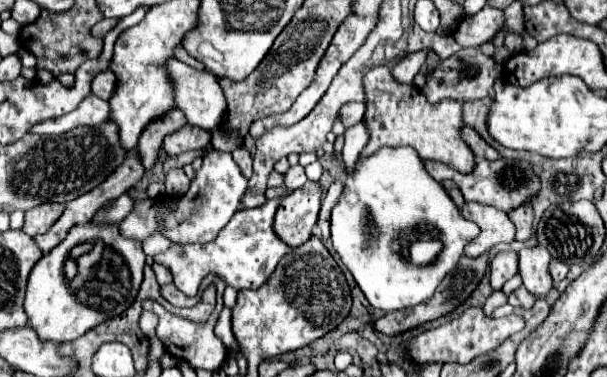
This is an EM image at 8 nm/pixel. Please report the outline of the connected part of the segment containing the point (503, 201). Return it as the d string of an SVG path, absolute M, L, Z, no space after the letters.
M496 159L496 161L478 161L474 171L472 173L458 173L450 167L446 167L444 163L438 163L438 161L422 161L424 163L424 169L436 179L436 181L444 181L444 179L452 179L466 201L476 201L476 203L482 203L482 205L492 205L500 211L510 211L512 207L518 207L522 203L526 203L532 195L538 193L538 177L530 171L530 165L526 161L522 161L520 165L516 163L516 175L514 175L514 161L512 159Z

